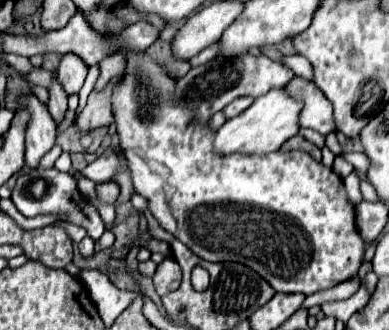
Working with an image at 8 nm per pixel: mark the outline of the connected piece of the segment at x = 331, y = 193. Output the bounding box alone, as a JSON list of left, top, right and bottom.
[111,50,365,296]

